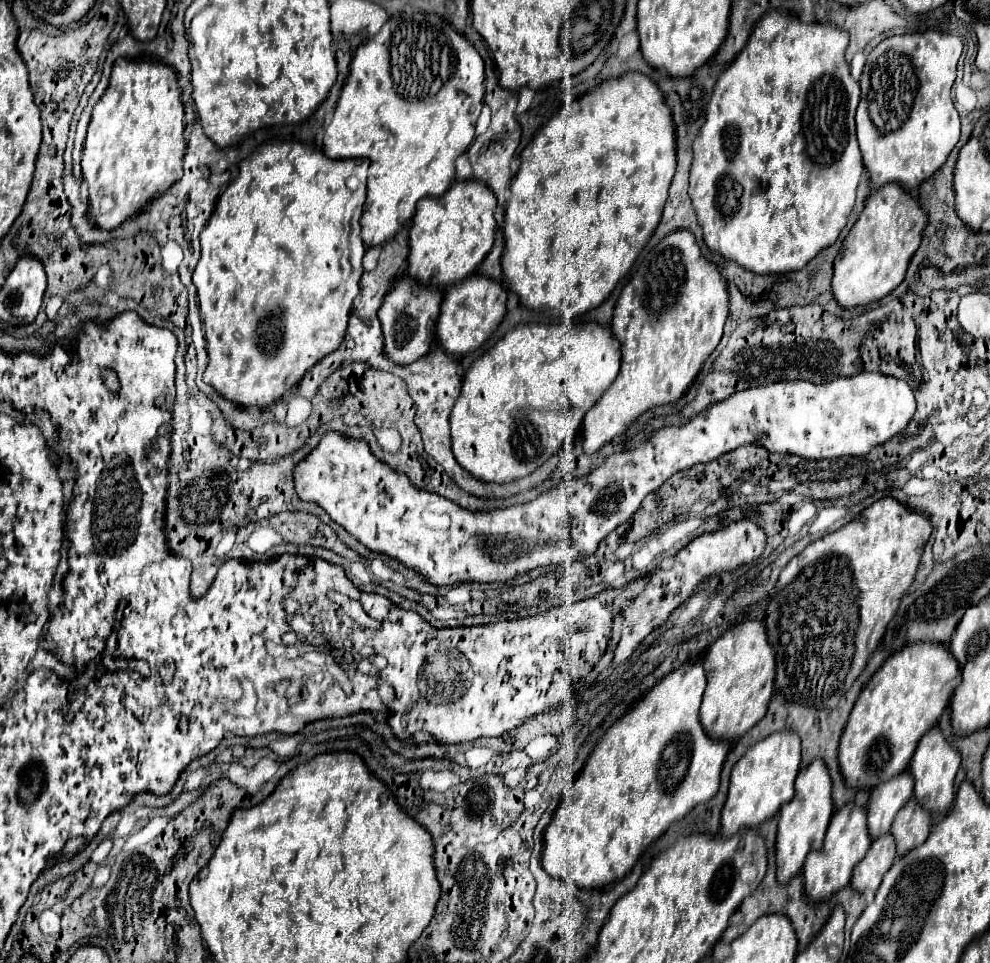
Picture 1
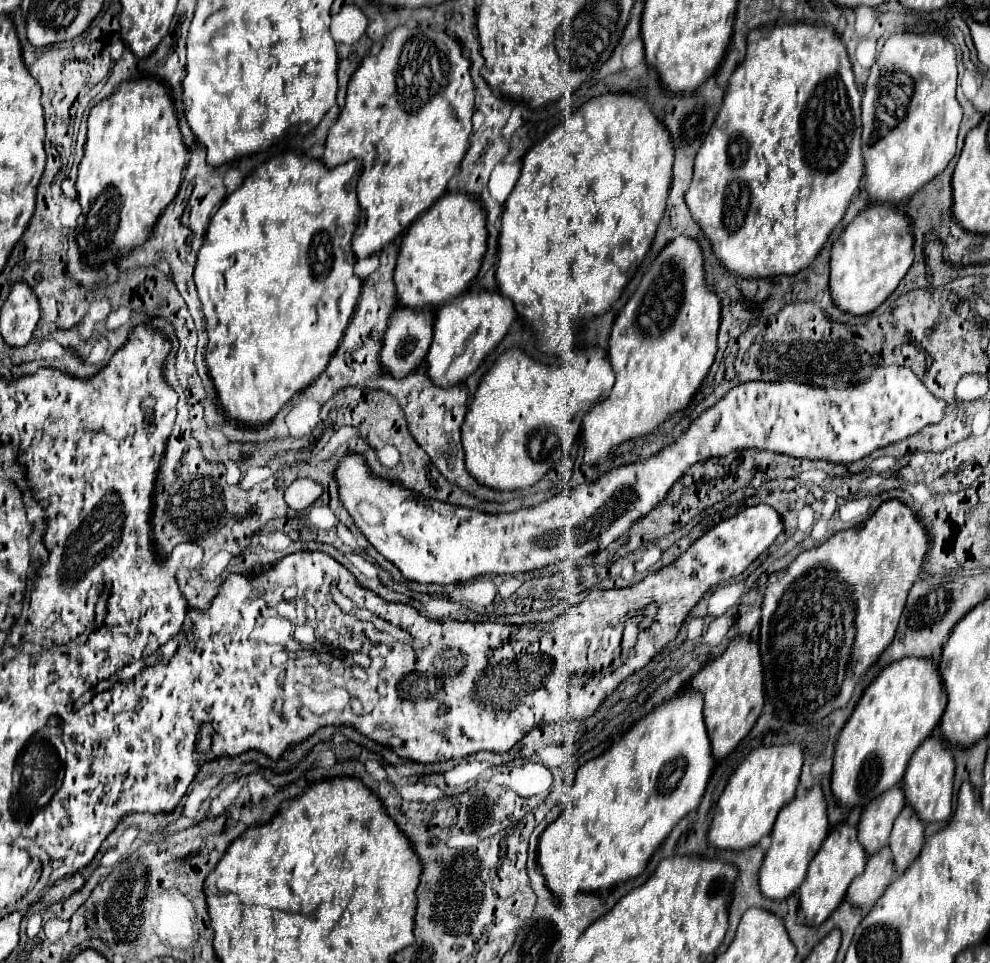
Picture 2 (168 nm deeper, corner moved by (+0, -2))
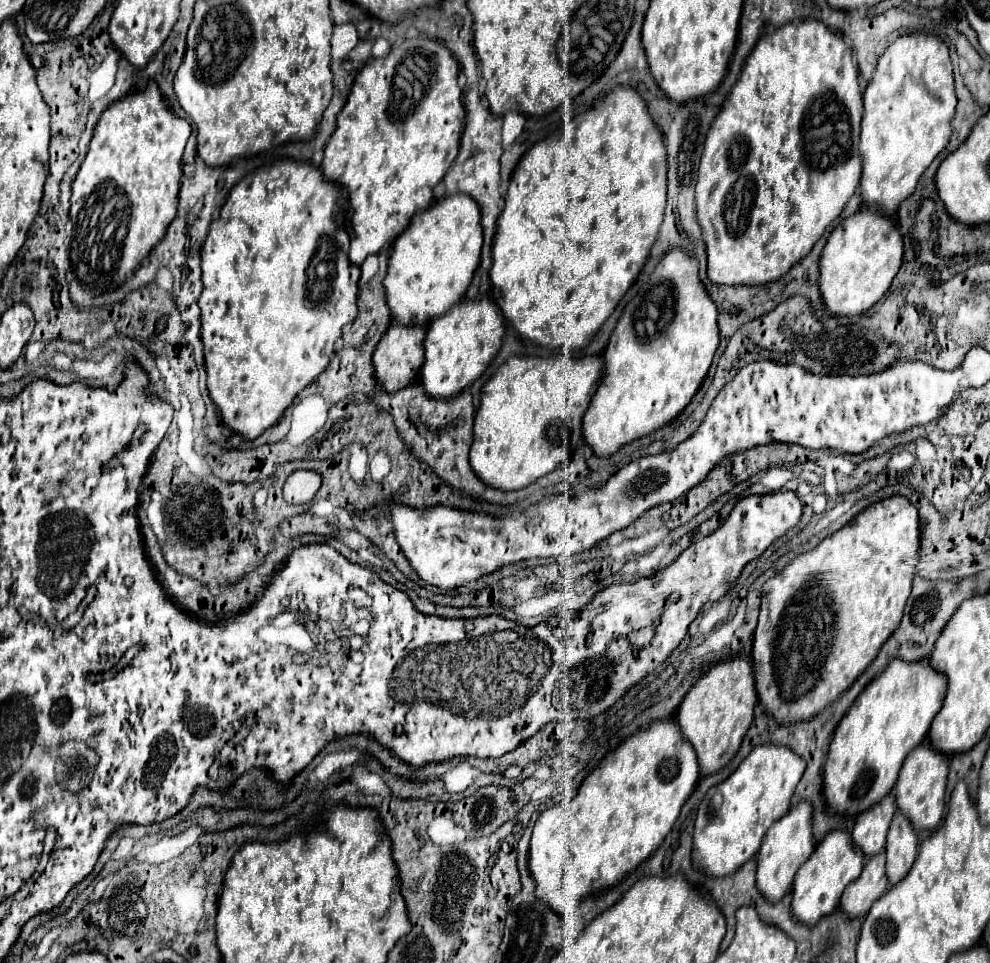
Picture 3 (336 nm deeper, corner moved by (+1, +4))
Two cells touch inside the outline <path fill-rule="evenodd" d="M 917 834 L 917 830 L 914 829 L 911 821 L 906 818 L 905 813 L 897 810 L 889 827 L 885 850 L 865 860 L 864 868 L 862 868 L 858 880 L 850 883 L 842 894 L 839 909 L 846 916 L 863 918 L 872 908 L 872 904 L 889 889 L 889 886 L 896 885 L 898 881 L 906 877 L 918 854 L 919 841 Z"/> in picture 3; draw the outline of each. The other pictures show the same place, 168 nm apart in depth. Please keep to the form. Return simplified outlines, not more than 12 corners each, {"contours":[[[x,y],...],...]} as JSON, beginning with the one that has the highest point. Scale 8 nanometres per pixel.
{"contours":[[[897,810],[884,850],[889,886],[910,872],[917,834]],[[886,853],[865,860],[839,909],[863,918],[887,889]]]}

